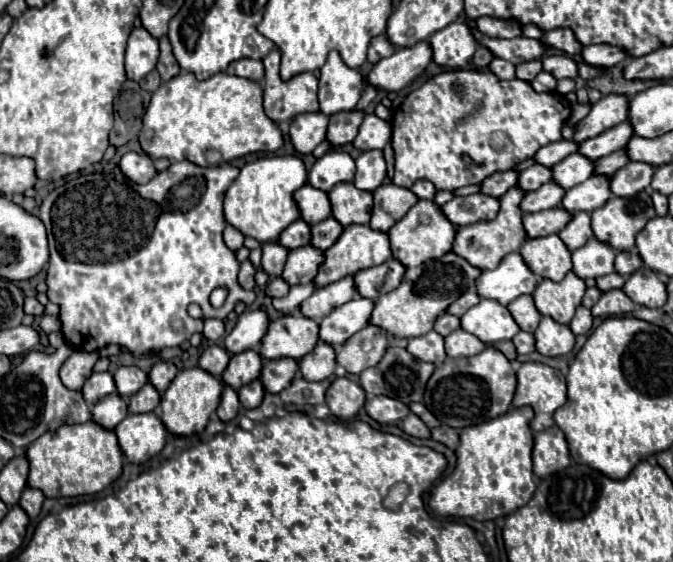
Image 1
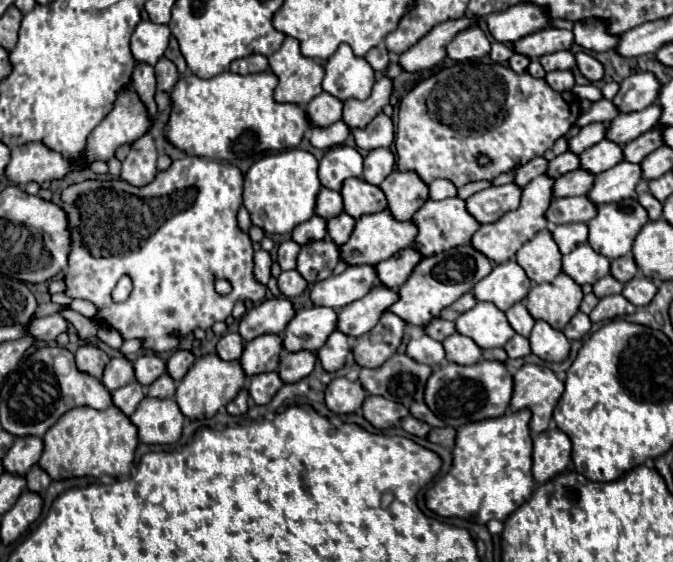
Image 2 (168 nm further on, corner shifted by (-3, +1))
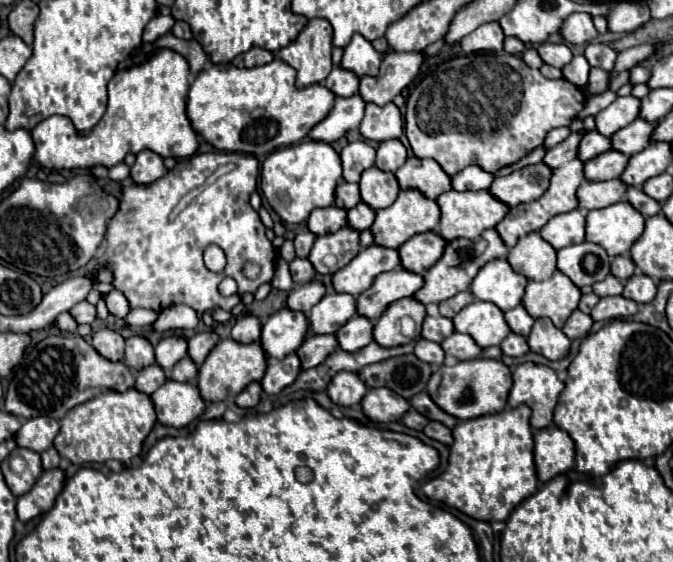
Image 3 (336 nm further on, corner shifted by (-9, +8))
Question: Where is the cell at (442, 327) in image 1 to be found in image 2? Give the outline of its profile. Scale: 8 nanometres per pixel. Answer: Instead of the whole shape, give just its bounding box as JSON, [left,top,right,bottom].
[424,319,456,341]

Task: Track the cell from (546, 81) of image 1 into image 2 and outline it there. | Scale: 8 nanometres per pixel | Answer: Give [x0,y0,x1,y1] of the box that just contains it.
[544,71,574,91]

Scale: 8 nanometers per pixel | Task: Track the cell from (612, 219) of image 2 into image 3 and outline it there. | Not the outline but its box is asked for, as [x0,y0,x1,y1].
[586,200,644,256]

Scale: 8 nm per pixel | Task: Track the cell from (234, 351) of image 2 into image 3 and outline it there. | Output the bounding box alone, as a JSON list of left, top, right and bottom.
[232,314,262,344]

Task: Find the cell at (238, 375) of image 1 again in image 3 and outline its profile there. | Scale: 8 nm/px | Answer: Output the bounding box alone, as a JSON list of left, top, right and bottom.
[262,308,310,358]

